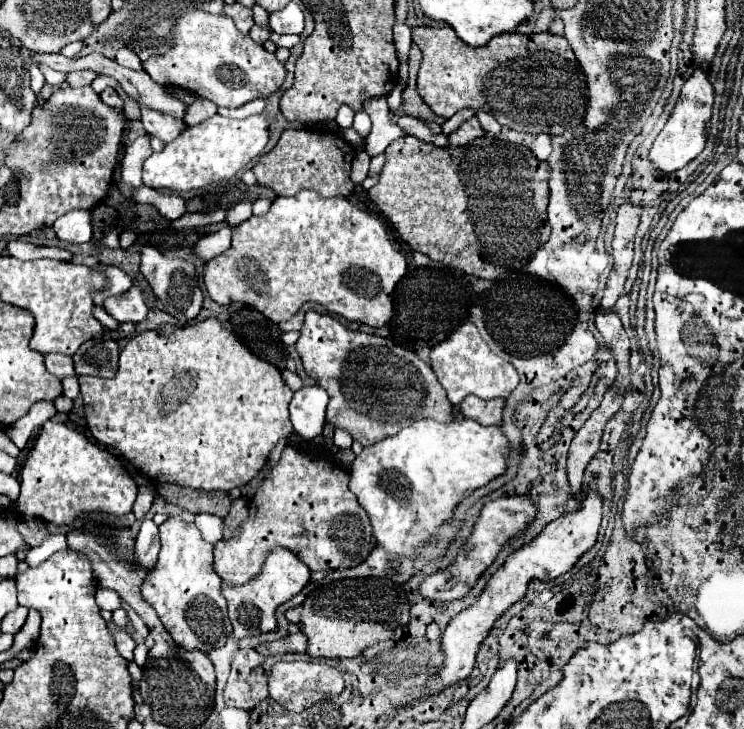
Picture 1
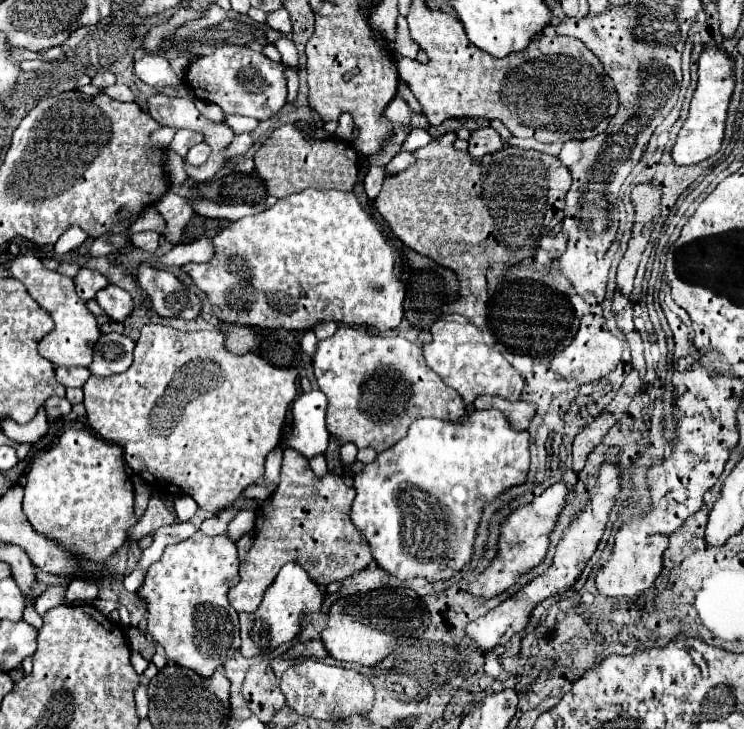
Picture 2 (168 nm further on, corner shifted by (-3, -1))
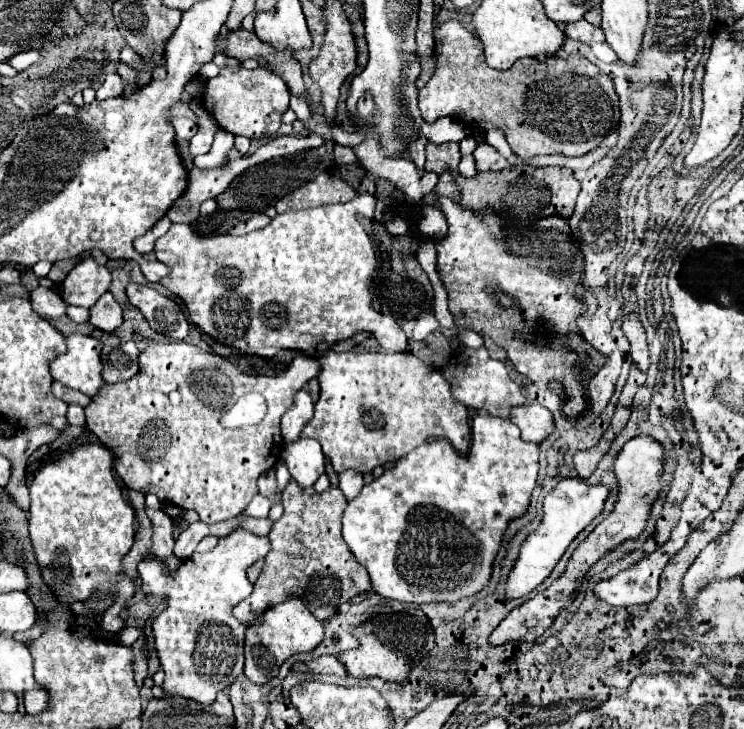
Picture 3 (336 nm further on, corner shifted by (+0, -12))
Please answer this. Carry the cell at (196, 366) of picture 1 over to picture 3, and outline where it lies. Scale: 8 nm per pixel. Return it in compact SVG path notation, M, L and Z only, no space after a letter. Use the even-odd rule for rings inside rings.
M152 342L140 354L140 372L134 378L106 384L84 408L86 426L112 452L114 468L128 488L156 494L160 502L176 504L184 510L196 510L200 520L212 524L238 516L258 494L258 476L268 472L282 452L280 418L292 406L294 394L316 378L318 372L320 362L301 354L279 375L252 376L200 346L188 342Z

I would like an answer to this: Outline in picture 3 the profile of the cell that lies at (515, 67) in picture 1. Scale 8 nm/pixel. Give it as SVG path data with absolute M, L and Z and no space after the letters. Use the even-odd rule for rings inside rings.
M456 20L446 22L434 30L436 40L436 72L430 82L420 88L420 112L426 122L436 122L440 116L460 118L462 124L478 126L486 122L486 130L500 128L504 130L510 148L522 160L542 154L560 154L560 156L584 156L590 150L598 148L602 140L618 128L620 110L618 96L614 92L614 84L610 76L602 74L590 60L582 56L568 56L562 60L560 56L548 56L544 62L538 58L520 58L516 64L502 72L488 68L480 40L470 34Z

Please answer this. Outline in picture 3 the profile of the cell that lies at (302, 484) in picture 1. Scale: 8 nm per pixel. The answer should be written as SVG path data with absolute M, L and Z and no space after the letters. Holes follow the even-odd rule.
M292 480L282 494L282 506L284 514L274 522L274 528L268 534L272 550L264 558L264 570L254 584L254 592L234 608L234 614L242 622L252 622L252 616L284 602L288 596L296 596L318 620L326 622L338 612L340 604L350 602L356 594L372 590L368 572L354 560L342 540L340 520L346 508L346 498L340 488L316 492L314 488L298 488Z

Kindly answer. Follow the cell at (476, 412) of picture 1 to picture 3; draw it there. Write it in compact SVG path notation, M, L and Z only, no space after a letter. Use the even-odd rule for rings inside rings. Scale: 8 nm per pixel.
M540 404L514 406L510 420L520 428L522 440L526 442L544 442L554 432L554 418L548 408Z

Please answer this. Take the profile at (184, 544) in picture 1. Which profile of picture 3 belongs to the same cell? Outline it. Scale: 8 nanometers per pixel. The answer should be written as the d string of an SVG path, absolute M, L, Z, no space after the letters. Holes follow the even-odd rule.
M236 530L230 536L222 538L214 550L204 554L192 554L188 560L180 564L180 568L174 574L164 574L160 570L158 560L142 560L138 564L138 574L142 580L144 594L160 596L168 602L166 610L154 620L154 640L156 650L162 662L162 670L166 674L166 680L162 684L166 696L184 696L192 698L200 704L212 704L216 700L216 694L232 684L236 676L244 674L244 632L248 624L238 622L238 618L232 614L232 608L252 594L254 584L246 576L246 568L254 562L262 560L270 552L270 540L266 536L256 536L248 530Z

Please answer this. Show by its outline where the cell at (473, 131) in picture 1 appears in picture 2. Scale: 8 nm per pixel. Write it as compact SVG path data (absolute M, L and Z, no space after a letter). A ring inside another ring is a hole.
M481 127L481 129L475 129L471 131L471 137L469 137L469 155L479 159L483 157L485 153L493 153L493 151L499 151L503 147L503 139L497 135L495 129L491 127Z

